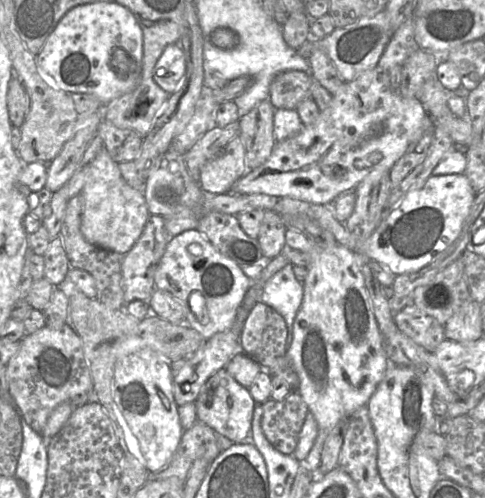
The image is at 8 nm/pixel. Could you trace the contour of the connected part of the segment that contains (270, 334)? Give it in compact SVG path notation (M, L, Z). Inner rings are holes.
M262 301L256 302L240 333L243 351L262 368L266 368L277 357L286 354L286 339L287 325L284 318Z

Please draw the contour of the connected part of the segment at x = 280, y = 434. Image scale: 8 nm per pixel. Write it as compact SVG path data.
M291 391L283 400L269 399L262 404L262 430L270 444L279 452L293 455L308 406L302 396Z

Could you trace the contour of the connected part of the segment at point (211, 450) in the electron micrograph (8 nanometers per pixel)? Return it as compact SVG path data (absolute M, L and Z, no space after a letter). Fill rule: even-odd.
M196 421L190 429L183 432L169 464L159 471L151 472L147 481L165 480L171 477L185 481L196 459L203 457L212 463L222 452L218 445L217 435L221 434L208 425Z

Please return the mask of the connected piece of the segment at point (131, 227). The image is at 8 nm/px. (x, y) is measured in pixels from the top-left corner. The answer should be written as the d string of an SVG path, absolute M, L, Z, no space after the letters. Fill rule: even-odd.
M103 147L88 172L80 193L83 197L81 233L90 244L125 255L143 232L150 216L142 191L127 184L116 163Z

